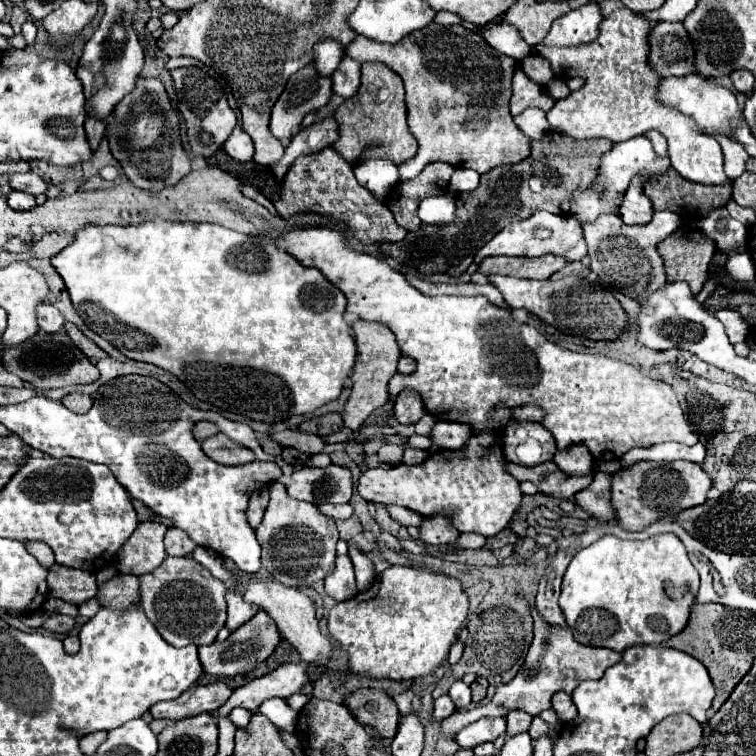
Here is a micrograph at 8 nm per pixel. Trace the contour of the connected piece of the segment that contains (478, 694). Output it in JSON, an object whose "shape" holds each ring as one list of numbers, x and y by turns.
{"shape":[[477,677,473,681,473,685,471,685,471,691,473,691,473,701,475,703,483,701,483,697,487,695,487,681,485,681,485,677]]}

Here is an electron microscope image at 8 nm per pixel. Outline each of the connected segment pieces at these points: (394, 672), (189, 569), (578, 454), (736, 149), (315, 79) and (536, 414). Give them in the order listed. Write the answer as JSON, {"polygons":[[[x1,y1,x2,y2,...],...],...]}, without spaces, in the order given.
{"polygons":[[[391,565,383,573,375,575,369,589,337,603,329,611,327,629,335,649,341,649,347,655,347,665,353,675,407,681,431,675,447,659,451,645,457,641,459,629,467,621,467,615,469,597,457,577,421,571,407,565]],[[165,557,151,573,139,577,141,607,159,635,173,647,209,645,225,627,225,593,223,581,215,579,201,563,191,557]],[[569,447,565,451,557,451,553,463,569,477,593,473,593,457,585,447]],[[717,137,717,141,721,143,723,155,725,155,725,175,733,181,741,173,747,171,749,155,745,153,745,147,741,147,741,143,737,143,737,141,731,141,727,137]],[[307,65,307,67,299,69,295,75,289,77,289,81,287,81,283,93,279,95,277,103,275,103,273,109,271,109,271,121,269,121,271,133,273,133,279,141,291,139,291,137,295,135,295,131,299,131,303,117,305,117,309,111,323,107,323,105,329,101,329,97,331,97,331,81,329,81,329,77,321,77,321,75,313,69,313,65]],[[533,405,517,407,517,409,513,409,513,419,517,419,517,421,541,421,543,419,543,411,533,407]]]}

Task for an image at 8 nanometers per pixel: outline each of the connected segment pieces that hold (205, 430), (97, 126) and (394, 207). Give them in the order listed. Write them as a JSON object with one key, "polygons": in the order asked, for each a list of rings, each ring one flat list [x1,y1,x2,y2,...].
{"polygons":[[[199,421,195,427,193,427,193,437,199,441,203,441,203,439,207,439,207,437,211,437,211,435,215,435,219,429,213,425,213,423,209,423,209,421]],[[97,119,85,121,85,133,87,133,87,141,91,145,91,151,97,151,99,141,103,137,103,129,105,129,105,125,101,121,97,121]],[[429,163,415,179,401,181,393,187,393,193,385,199,385,205,393,213,395,221,407,231,417,231,421,219,417,217,417,207,421,199,443,195,455,167,449,163]]]}

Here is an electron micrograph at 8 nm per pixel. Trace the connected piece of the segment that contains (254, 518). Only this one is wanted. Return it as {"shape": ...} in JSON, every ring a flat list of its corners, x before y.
{"shape":[[269,485,263,487,259,493,253,493,253,497,249,499,249,507,247,507,247,521,249,525,255,529,261,519,263,519,263,513,265,513,265,507,267,507,267,501,269,501]]}

